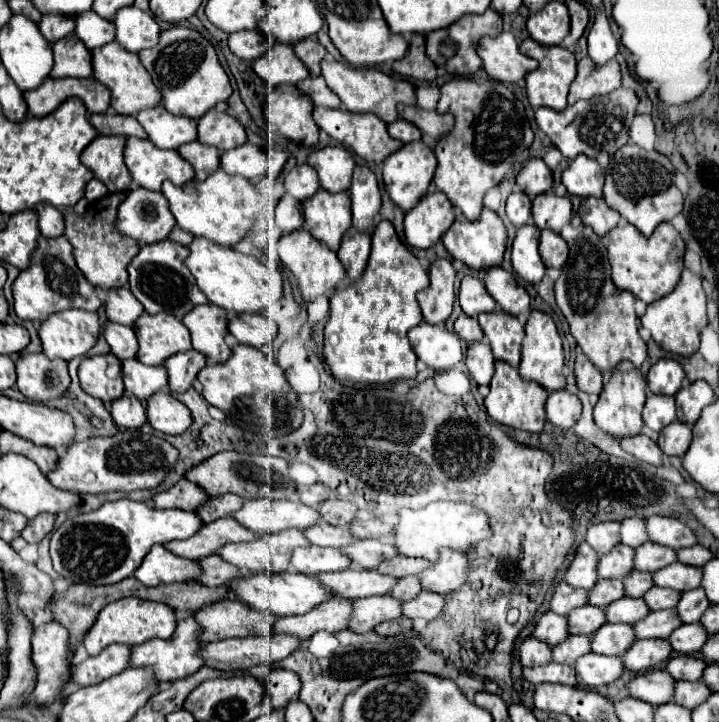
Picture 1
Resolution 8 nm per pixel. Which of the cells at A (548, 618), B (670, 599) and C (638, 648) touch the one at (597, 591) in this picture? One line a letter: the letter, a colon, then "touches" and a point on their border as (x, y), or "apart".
A: apart
B: apart
C: apart

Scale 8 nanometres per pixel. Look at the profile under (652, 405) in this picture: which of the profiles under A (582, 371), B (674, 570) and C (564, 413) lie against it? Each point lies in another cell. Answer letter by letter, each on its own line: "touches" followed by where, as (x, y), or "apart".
A: apart
B: apart
C: apart

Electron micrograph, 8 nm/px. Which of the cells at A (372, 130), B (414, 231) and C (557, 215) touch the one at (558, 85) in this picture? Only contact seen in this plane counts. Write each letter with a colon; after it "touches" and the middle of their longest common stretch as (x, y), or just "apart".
A: apart
B: apart
C: apart

